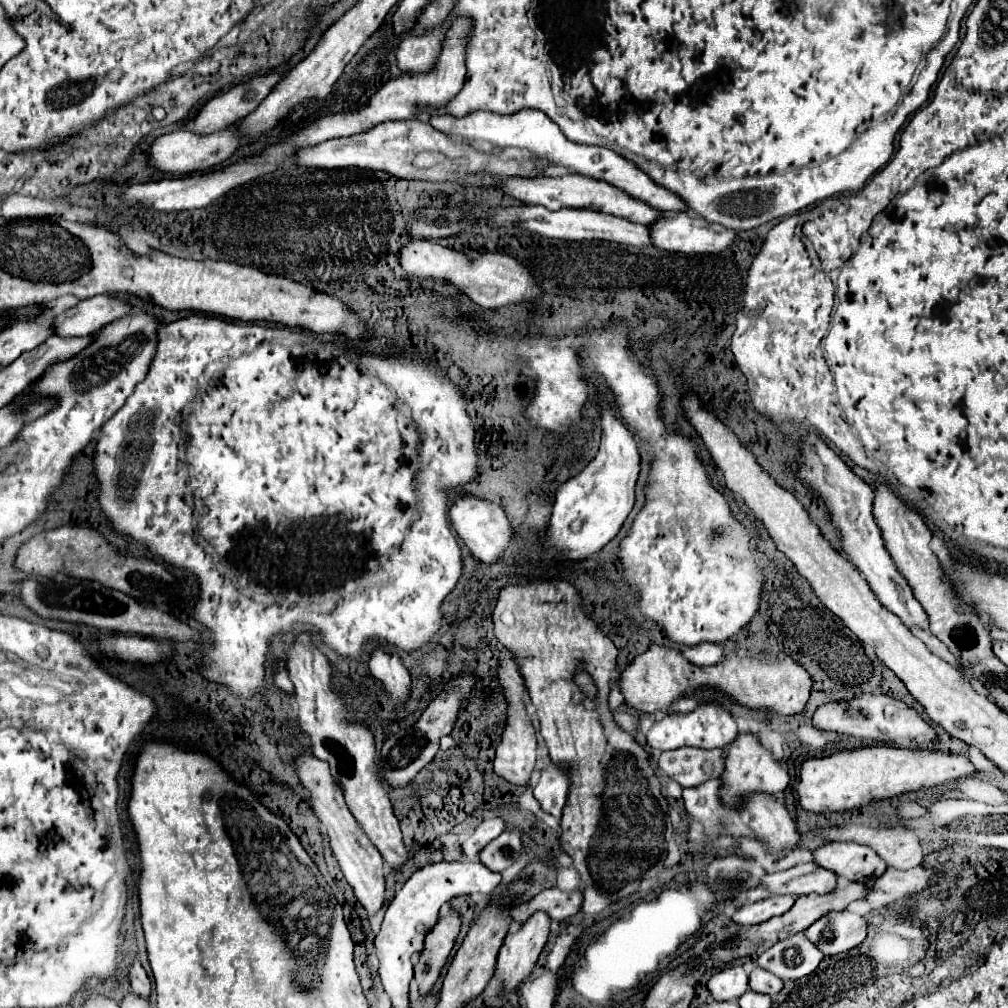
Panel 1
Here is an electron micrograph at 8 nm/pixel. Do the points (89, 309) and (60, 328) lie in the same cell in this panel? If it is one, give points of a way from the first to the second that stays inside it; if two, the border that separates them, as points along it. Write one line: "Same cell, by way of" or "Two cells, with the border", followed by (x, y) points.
Same cell, by way of (78, 324)

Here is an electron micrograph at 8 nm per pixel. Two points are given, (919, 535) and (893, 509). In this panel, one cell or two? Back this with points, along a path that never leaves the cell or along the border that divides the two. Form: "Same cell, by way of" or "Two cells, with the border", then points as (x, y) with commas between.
Same cell, by way of (911, 539), (898, 504)

